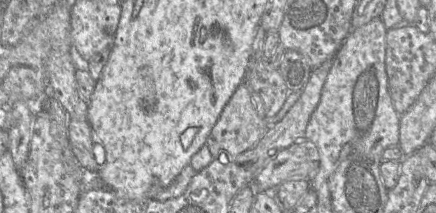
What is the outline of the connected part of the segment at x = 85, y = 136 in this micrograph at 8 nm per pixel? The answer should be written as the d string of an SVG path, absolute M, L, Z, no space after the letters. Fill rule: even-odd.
M71 118L68 126L68 137L74 155L87 171L98 172L94 157L95 135L87 119Z

